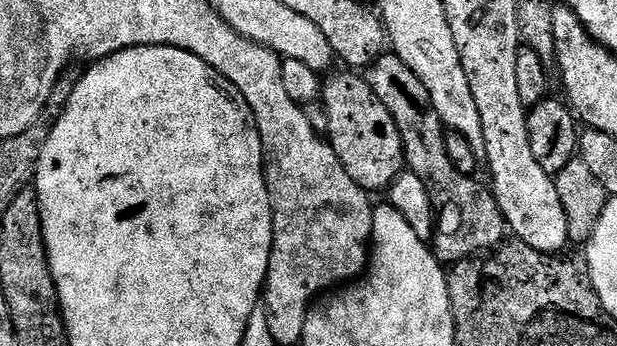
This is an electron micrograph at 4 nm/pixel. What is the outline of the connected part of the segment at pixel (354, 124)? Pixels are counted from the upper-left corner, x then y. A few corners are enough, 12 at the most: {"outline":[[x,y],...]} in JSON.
{"outline":[[366,78],[321,83],[325,138],[362,191],[405,167],[401,133]]}

